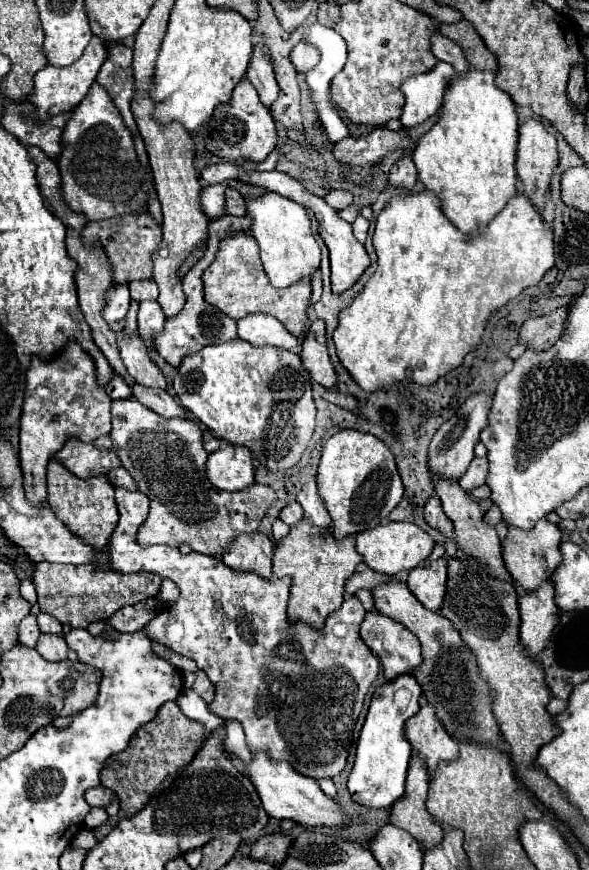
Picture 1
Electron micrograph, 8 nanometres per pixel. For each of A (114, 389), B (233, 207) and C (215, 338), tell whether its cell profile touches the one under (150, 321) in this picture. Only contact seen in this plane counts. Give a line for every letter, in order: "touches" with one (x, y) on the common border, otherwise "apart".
A: apart
B: apart
C: touches (159, 333)

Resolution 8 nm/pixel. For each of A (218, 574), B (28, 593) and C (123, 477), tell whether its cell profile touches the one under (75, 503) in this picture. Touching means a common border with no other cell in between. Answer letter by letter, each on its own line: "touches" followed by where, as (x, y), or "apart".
A: touches (117, 520)
B: apart
C: touches (109, 482)

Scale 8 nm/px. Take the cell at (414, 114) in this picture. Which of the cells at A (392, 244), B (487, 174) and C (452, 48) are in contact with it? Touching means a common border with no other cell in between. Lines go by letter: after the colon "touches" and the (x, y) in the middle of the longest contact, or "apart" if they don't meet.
A: apart
B: touches (444, 93)
C: touches (451, 65)

